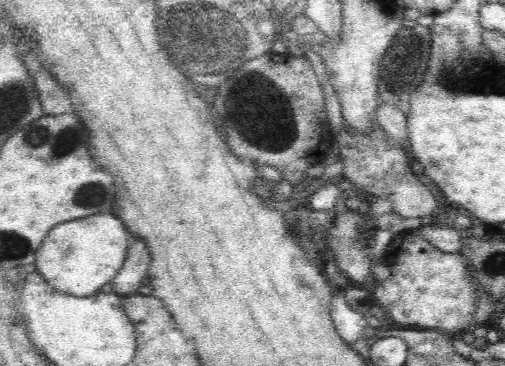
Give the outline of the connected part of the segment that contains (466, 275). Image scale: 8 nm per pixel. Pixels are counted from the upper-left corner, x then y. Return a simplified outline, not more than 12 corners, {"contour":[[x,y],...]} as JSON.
{"contour":[[419,229],[384,251],[374,287],[398,325],[458,333],[471,325],[475,284],[463,252]]}

